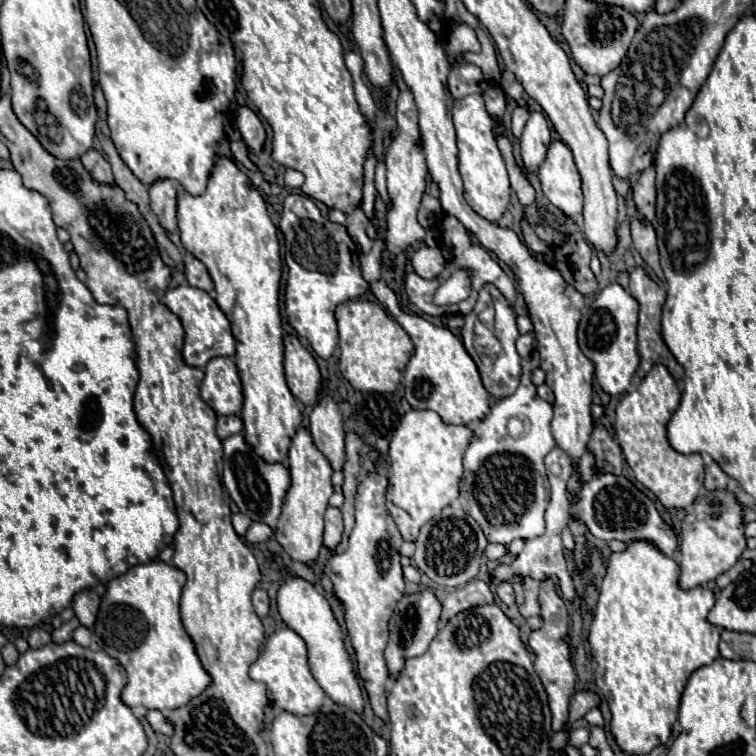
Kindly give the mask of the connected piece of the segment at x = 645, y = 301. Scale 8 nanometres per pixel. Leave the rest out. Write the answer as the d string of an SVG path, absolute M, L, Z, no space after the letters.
M636 268L630 274L630 292L632 296L638 300L640 304L640 322L638 322L638 352L640 352L640 368L642 372L648 372L654 364L664 364L668 368L668 372L674 376L676 382L680 382L684 378L684 370L682 366L676 362L676 358L670 354L668 346L662 340L660 334L660 314L662 314L662 306L666 302L666 292L642 270Z

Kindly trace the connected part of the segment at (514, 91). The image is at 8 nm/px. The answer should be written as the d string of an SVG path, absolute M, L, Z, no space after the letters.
M502 72L502 88L506 92L506 96L510 96L518 106L522 108L528 108L528 102L526 102L526 92L522 88L522 84L514 78L514 74L508 74L508 72Z

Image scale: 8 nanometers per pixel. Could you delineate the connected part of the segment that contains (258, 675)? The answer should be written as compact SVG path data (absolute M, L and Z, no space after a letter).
M282 628L266 640L260 656L250 664L250 678L256 680L256 682L266 684L272 706L282 708L290 714L306 716L306 714L314 714L322 706L324 692L322 692L322 688L318 686L318 682L314 680L314 676L308 670L306 644L290 628Z

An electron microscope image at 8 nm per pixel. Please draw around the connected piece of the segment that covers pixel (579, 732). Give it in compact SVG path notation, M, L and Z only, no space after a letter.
M576 728L576 730L572 730L572 734L570 734L570 746L580 748L582 744L588 742L588 736L590 736L588 728Z

